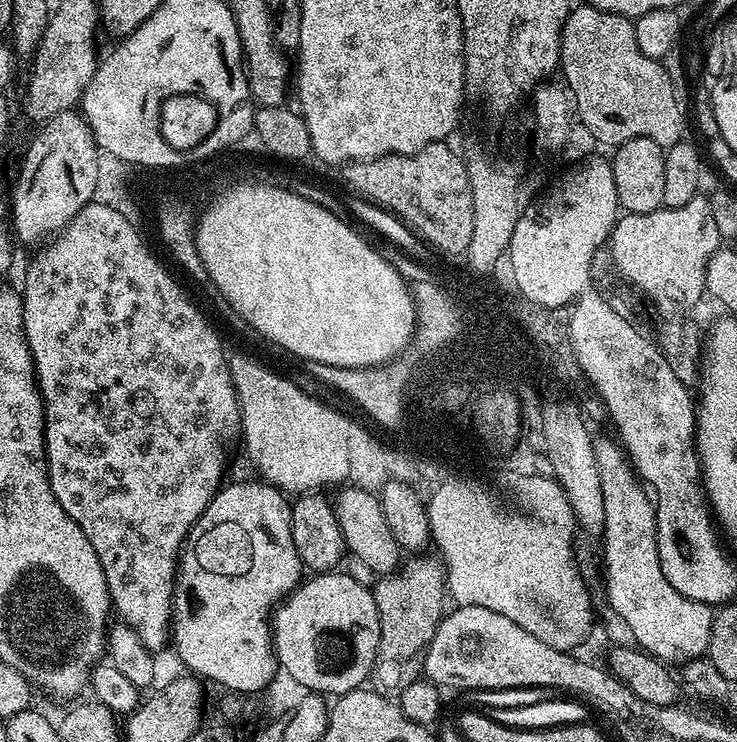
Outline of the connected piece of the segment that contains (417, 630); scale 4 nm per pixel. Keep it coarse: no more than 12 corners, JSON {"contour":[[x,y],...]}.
{"contour":[[416,554],[371,587],[380,637],[370,687],[421,679],[446,569]]}

